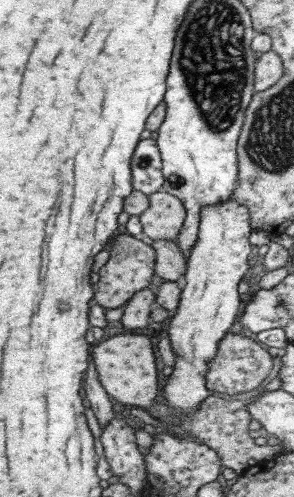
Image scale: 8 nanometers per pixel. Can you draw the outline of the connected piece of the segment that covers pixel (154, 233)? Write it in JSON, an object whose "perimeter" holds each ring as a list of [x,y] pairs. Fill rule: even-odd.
{"perimeter":[[[165,190],[148,196],[149,207],[138,217],[143,232],[153,240],[175,242],[186,218],[186,209],[181,200]]]}

